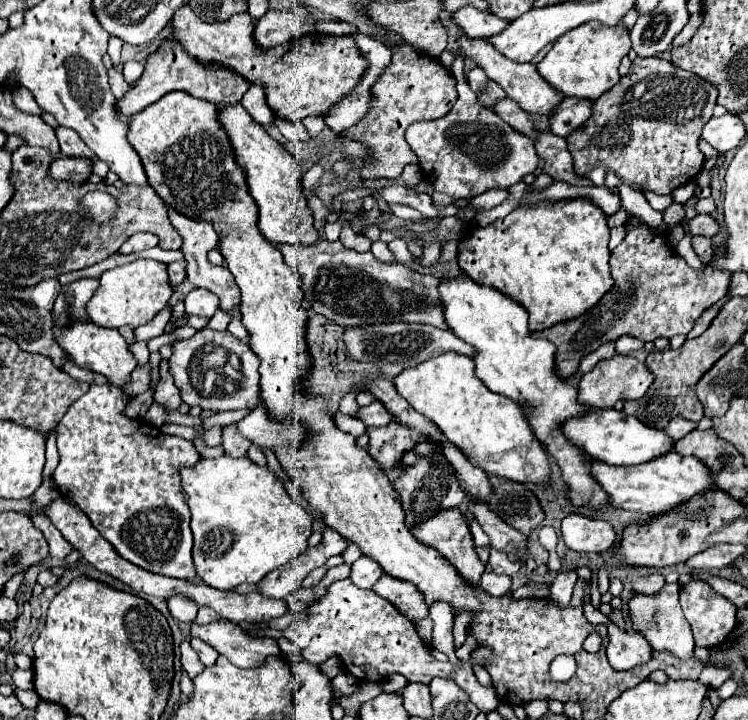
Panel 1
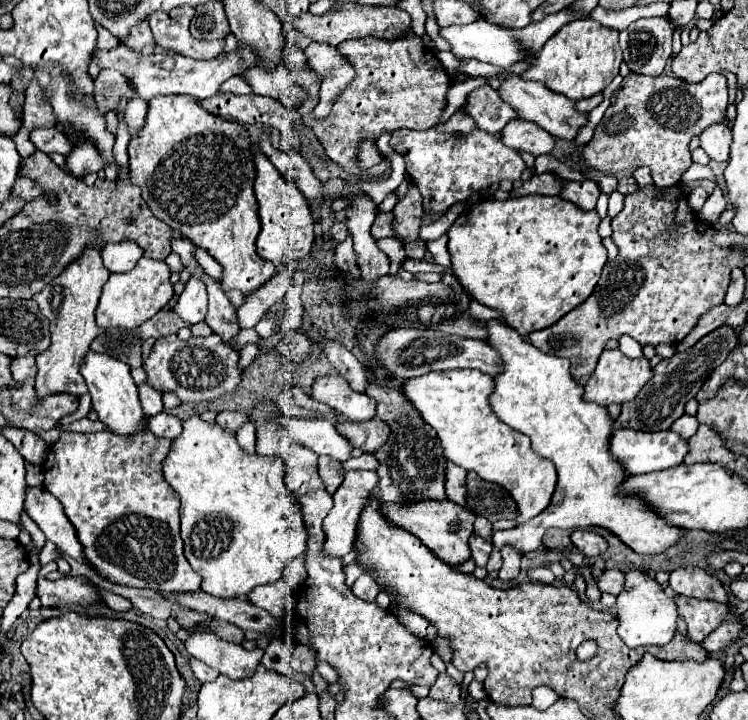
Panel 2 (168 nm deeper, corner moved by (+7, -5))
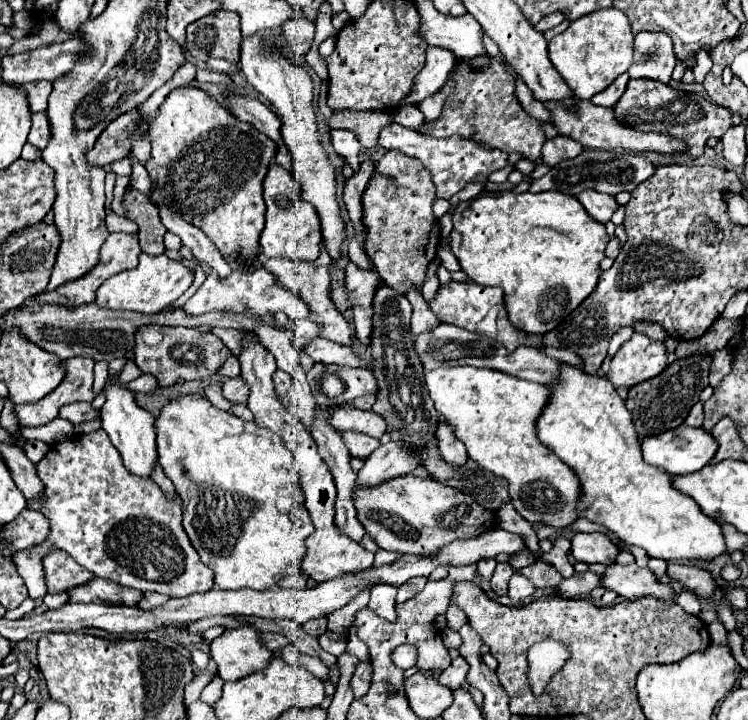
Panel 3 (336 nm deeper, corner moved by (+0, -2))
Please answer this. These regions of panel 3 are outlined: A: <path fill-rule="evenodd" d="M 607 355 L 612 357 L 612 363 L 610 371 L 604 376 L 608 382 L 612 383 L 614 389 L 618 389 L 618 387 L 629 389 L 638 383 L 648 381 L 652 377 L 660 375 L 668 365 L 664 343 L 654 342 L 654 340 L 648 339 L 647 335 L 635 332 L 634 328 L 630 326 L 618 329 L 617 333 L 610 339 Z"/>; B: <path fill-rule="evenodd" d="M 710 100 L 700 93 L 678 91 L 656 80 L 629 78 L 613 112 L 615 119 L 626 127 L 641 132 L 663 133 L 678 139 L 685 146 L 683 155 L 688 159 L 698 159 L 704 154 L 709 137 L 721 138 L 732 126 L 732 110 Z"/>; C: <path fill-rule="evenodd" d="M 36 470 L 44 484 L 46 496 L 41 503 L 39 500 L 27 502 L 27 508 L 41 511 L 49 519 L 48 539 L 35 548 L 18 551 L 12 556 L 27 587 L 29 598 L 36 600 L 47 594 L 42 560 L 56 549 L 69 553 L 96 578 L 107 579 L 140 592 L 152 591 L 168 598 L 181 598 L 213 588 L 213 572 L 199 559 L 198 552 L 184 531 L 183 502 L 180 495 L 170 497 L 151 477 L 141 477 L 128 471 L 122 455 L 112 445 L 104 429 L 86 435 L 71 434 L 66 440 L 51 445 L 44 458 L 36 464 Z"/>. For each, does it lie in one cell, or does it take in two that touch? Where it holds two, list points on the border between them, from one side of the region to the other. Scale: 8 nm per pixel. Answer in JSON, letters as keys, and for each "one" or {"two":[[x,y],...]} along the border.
{"A":{"two":[[635,332],[623,344],[612,356]]},"B":"one","C":"one"}

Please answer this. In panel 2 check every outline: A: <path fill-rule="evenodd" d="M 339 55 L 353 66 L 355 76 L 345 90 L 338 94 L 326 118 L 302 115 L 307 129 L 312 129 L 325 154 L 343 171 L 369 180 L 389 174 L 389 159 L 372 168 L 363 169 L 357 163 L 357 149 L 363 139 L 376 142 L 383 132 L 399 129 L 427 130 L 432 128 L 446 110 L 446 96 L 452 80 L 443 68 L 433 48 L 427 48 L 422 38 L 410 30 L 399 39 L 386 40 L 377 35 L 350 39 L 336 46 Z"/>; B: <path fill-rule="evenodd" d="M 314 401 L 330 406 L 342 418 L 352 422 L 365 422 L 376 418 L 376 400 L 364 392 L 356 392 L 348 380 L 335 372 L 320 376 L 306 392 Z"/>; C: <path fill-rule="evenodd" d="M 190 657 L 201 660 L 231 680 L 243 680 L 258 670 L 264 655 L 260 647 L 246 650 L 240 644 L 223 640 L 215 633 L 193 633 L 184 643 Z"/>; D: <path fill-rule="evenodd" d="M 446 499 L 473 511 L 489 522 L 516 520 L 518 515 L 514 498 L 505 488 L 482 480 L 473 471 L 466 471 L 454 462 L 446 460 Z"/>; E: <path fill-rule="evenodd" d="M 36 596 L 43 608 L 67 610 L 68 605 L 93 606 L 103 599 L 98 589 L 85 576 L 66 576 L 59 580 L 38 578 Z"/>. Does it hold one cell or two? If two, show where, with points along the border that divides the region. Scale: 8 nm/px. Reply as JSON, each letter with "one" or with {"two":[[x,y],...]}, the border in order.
{"A":"one","B":"one","C":"one","D":{"two":[[467,471],[465,475],[466,504]]},"E":"one"}

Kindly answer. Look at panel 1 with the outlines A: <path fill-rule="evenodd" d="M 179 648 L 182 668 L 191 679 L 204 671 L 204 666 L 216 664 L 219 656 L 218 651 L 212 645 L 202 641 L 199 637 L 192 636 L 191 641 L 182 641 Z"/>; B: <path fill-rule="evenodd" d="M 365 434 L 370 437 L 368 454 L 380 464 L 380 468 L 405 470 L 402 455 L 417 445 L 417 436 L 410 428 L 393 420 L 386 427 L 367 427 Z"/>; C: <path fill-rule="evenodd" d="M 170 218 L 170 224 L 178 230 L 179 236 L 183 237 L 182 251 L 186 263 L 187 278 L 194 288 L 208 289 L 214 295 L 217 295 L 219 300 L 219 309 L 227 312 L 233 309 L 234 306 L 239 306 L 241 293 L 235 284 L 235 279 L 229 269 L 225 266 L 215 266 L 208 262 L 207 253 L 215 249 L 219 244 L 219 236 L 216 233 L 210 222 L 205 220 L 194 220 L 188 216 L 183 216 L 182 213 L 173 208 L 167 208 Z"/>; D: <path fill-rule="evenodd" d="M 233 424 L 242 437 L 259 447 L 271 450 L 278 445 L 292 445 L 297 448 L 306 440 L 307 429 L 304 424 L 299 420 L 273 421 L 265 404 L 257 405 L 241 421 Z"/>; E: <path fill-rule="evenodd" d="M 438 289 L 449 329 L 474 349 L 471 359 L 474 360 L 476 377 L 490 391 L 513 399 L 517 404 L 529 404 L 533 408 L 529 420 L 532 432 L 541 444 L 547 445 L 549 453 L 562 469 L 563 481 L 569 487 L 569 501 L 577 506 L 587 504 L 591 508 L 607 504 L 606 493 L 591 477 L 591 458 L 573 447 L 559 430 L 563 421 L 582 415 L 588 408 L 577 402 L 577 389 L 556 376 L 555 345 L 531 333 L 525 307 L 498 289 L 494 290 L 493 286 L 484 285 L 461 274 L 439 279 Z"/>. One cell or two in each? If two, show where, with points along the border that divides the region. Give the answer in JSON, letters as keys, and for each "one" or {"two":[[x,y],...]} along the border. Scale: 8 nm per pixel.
{"A":{"two":[[189,641],[199,660],[204,665]]},"B":"one","C":"one","D":"one","E":"one"}

